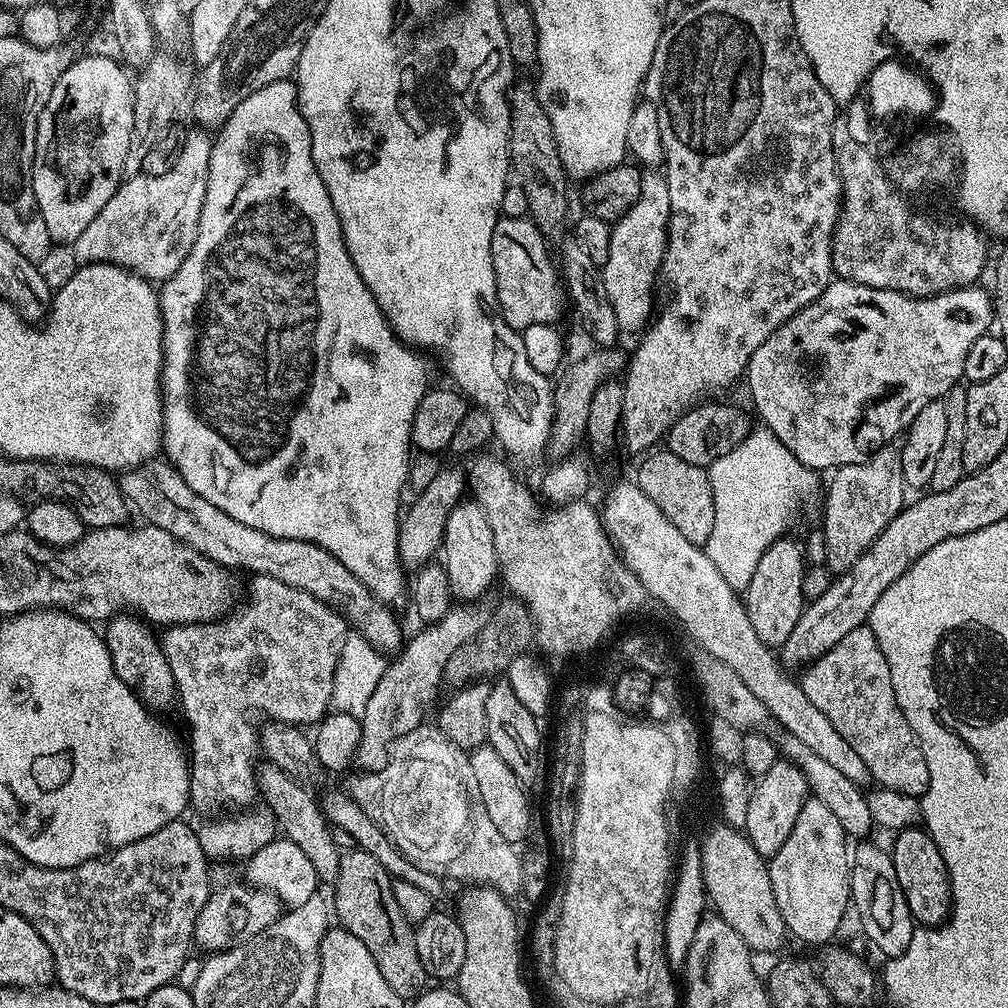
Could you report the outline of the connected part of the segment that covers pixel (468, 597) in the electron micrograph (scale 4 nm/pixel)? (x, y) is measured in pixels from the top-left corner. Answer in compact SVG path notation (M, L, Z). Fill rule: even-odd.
M475 499L466 500L457 503L446 518L442 563L450 578L453 597L460 602L474 602L495 579L497 581L498 565L494 550L494 530L490 530L490 522L486 522L486 510L482 505L477 504Z

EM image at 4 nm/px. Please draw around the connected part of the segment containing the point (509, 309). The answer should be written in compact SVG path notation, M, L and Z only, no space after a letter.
M507 216L497 220L490 242L496 297L502 318L517 330L523 330L534 323L555 325L560 316L562 284L558 279L557 265L555 268L548 257L545 237L541 236L531 219L519 220L516 216Z

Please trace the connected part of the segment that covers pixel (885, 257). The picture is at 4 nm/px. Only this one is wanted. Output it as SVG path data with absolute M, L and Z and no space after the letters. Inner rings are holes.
M837 118L832 131L834 158L844 184L840 219L836 221L836 233L832 237L832 271L839 279L849 280L871 288L885 288L900 292L903 296L937 296L940 292L951 292L953 288L970 288L984 272L990 260L984 254L980 236L967 225L937 227L929 220L910 214L904 201L884 179L884 173L873 163L868 151L863 150L865 141L848 129L844 118Z

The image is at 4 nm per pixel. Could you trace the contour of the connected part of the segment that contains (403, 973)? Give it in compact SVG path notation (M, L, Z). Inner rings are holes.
M348 850L341 855L340 865L338 866L338 880L334 887L336 900L334 896L334 916L339 927L345 928L350 934L354 934L354 938L358 938L362 942L362 946L366 946L366 950L370 950L370 954L374 954L374 962L378 962L378 970L382 970L382 978L386 978L386 982L390 982L390 990L394 990L399 996L405 998L415 998L429 987L430 978L426 974L426 970L422 966L422 958L418 958L418 946L416 945L416 933L413 925L406 922L406 918L402 918L402 910L398 910L398 902L394 902L394 890L392 889L393 877L388 875L388 871L382 866L382 862L378 862L378 858L374 858L370 854L359 850Z

